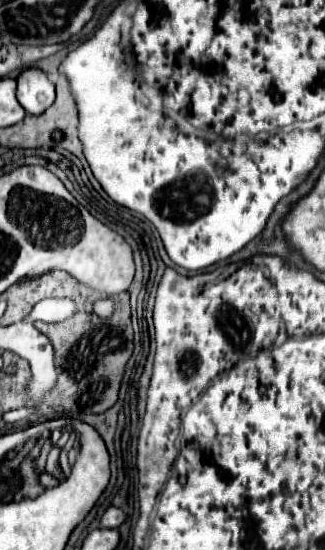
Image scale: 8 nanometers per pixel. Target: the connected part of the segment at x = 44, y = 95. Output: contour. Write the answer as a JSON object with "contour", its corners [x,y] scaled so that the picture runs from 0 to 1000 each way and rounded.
{"contour":[[[89,122],[52,140],[52,180],[89,209],[120,209],[169,184],[169,155],[138,129]]]}

